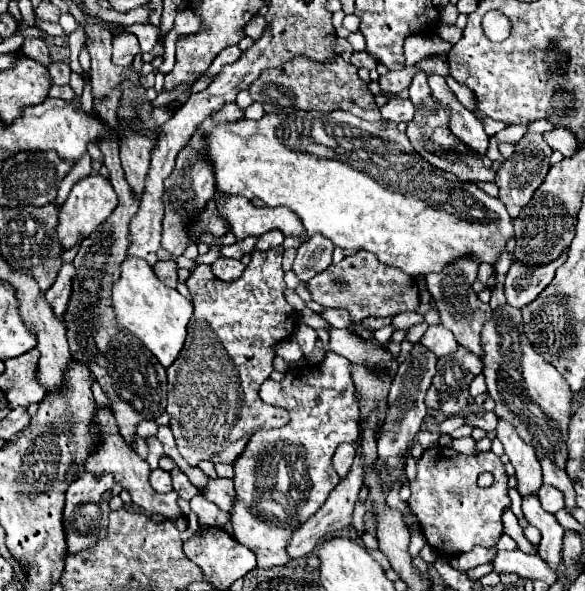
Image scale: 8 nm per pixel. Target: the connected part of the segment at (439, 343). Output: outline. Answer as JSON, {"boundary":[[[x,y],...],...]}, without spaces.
{"boundary":[[[428,326],[426,334],[420,340],[426,348],[430,348],[432,354],[450,354],[454,350],[458,350],[458,342],[456,338],[442,326]]]}

